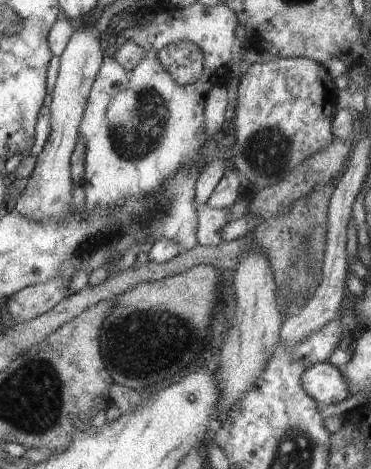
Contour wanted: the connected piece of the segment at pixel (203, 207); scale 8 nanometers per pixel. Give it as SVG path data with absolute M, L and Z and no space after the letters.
M197 204L198 244L205 247L215 247L224 241L220 236L220 229L228 222L229 208L217 209L208 204Z

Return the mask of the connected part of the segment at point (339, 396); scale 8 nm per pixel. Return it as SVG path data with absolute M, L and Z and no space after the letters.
M327 360L308 367L301 374L301 385L306 394L319 404L336 404L350 396L339 367L332 366Z

